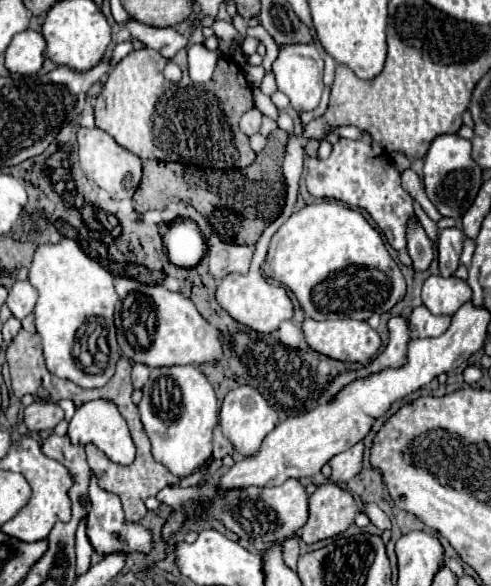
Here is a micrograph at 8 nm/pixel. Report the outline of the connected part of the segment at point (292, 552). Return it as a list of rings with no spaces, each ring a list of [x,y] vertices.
[[[288,537],[284,541],[284,561],[290,569],[296,569],[296,559],[298,559],[300,547],[298,547],[298,537]]]

